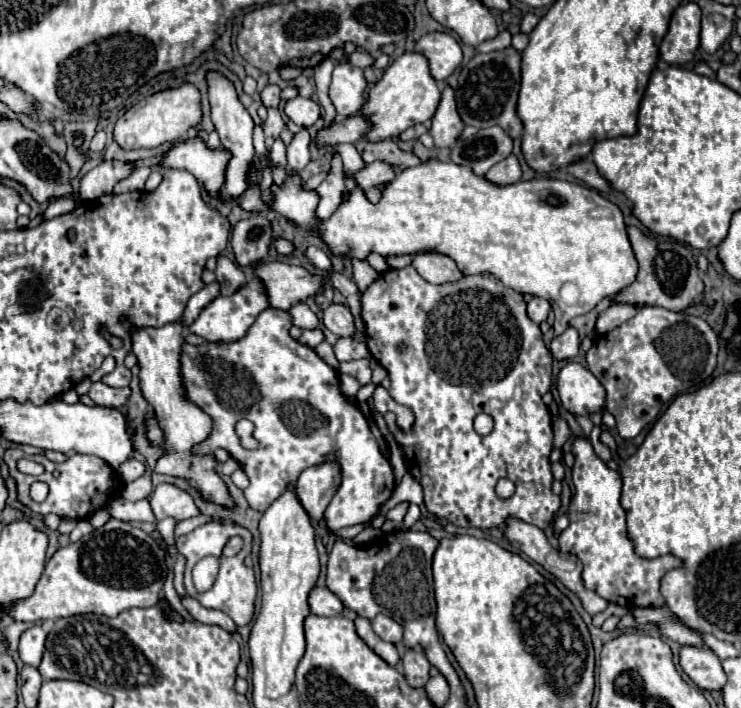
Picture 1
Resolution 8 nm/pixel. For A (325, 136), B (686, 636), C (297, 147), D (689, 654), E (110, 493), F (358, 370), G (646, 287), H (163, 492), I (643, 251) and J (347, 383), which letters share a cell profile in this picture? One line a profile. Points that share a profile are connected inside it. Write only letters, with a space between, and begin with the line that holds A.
A
B
C
D
E
F
G I
H
J

